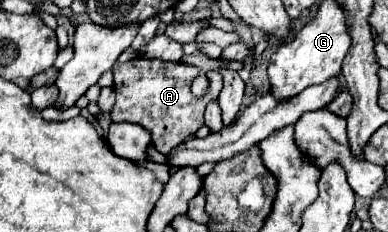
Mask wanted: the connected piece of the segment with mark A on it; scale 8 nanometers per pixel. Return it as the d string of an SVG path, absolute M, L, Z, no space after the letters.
M129 60L125 64L117 62L113 68L113 90L117 94L115 106L111 110L113 122L139 124L151 132L153 146L161 154L169 154L177 144L191 138L203 126L205 106L215 100L223 88L223 78L219 72L209 72L209 94L195 98L191 94L191 82L197 76L197 68L183 66L179 62L163 60Z

